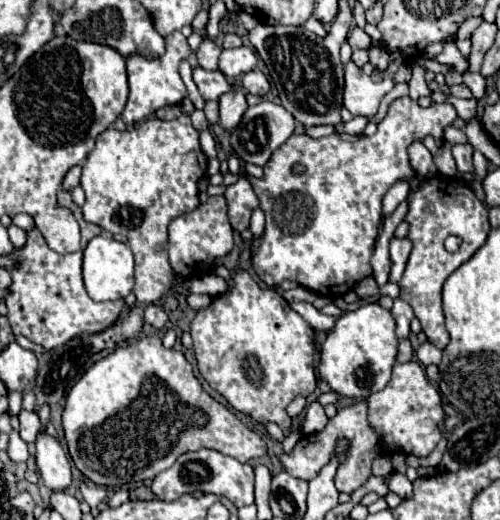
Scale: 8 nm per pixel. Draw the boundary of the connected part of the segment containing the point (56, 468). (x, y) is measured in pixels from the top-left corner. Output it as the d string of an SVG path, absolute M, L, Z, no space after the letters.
M46 432L36 438L36 466L50 490L64 490L70 486L70 460L60 442Z

